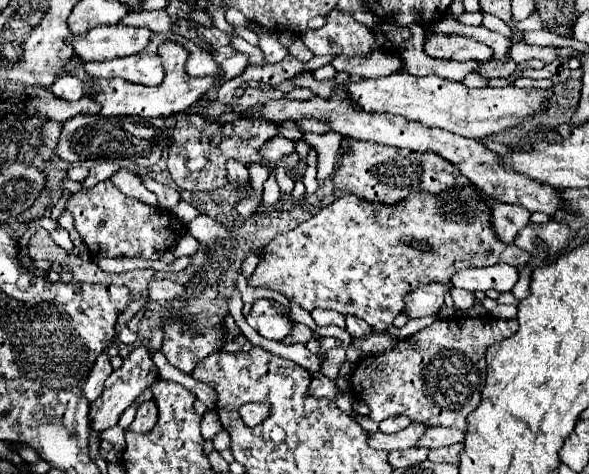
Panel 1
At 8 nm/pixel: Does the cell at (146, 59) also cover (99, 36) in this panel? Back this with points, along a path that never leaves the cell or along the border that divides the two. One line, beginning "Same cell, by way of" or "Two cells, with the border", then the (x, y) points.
Two cells, with the border (84, 64), (87, 62), (104, 62), (139, 53), (142, 49), (146, 48), (153, 32)

